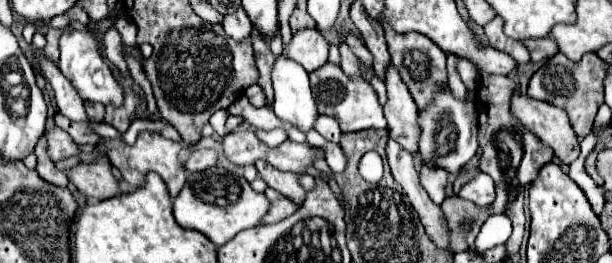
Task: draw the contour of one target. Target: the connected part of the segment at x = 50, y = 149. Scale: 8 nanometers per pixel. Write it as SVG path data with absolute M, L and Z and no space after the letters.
M52 126L50 130L46 130L44 138L46 138L46 152L52 160L64 160L78 152L70 134L62 132L62 128L58 128L58 126Z

